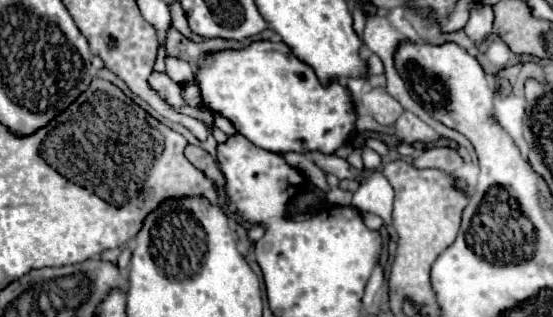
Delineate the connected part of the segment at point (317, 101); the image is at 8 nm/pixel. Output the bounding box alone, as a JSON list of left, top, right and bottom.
[197,42,355,154]

